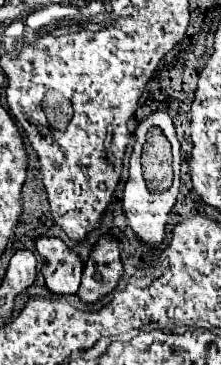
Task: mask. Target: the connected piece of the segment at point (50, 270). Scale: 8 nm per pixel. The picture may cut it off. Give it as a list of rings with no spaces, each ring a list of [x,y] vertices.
[[[56,237],[38,239],[36,251],[44,259],[40,271],[48,291],[54,295],[74,295],[82,277],[82,261],[78,255]]]

